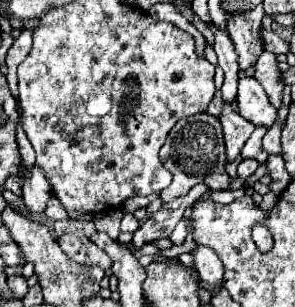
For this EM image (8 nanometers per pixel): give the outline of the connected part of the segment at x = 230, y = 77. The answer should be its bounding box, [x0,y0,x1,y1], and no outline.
[210,21,238,101]

